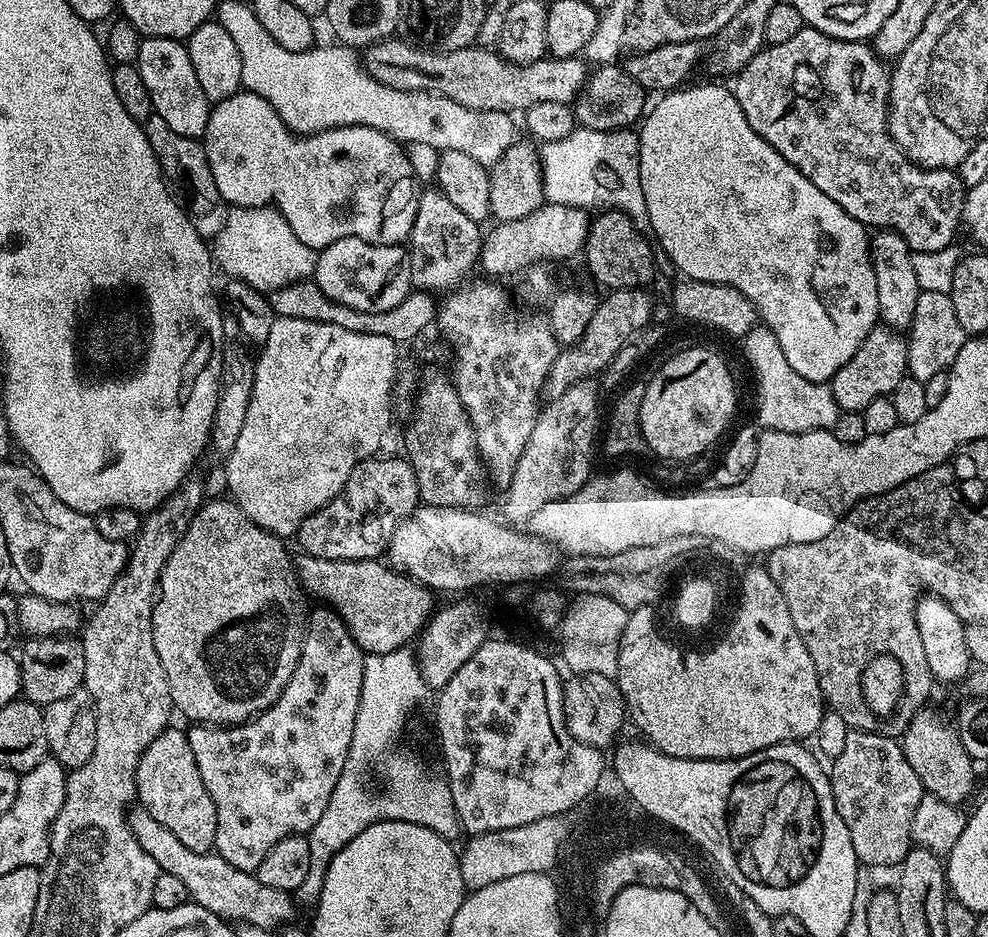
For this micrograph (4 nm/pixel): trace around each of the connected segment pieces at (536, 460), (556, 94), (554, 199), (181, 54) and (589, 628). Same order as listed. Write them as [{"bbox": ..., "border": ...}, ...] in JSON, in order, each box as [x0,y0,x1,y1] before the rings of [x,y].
[{"bbox":[503,382,602,526],"border":[[[592,382],[572,384],[561,396],[549,399],[530,430],[530,442],[518,458],[514,478],[503,489],[503,519],[512,526],[527,525],[528,520],[546,502],[554,502],[574,494],[593,475],[592,447],[598,444],[598,425],[602,420],[596,388]]]},{"bbox":[362,38,590,114],"border":[[[389,38],[369,44],[362,52],[362,67],[378,82],[403,92],[434,92],[437,96],[445,96],[458,106],[473,108],[476,112],[506,112],[509,114],[523,113],[540,102],[560,102],[571,105],[579,96],[584,84],[588,81],[590,68],[583,59],[575,56],[557,56],[545,58],[529,64],[512,64],[505,60],[499,51],[492,48],[473,46],[449,52],[434,52],[430,48],[422,48],[407,39]]]},{"bbox":[538,127,651,233],"border":[[[577,127],[560,141],[541,143],[538,151],[547,203],[624,212],[638,231],[651,233],[650,214],[646,210],[646,194],[642,194],[640,177],[640,138],[635,131],[603,132]]]},{"bbox":[135,37,212,140],"border":[[[143,37],[135,65],[142,74],[142,82],[146,82],[146,90],[150,90],[153,113],[160,116],[162,122],[170,126],[170,130],[175,130],[186,138],[200,140],[208,125],[212,104],[206,94],[202,94],[202,86],[194,75],[187,43],[174,38]]]},{"bbox":[560,594,629,677],"border":[[[598,594],[577,595],[571,601],[564,617],[560,619],[560,652],[564,655],[563,667],[569,673],[602,674],[615,677],[618,670],[618,650],[622,642],[622,630],[626,630],[629,609],[618,606],[614,598]]]}]

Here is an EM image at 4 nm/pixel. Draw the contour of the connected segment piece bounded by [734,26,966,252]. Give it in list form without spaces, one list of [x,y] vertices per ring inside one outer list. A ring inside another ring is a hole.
[[[806,26],[802,30],[798,30],[798,34],[794,34],[794,38],[788,39],[787,42],[769,44],[761,48],[756,56],[750,58],[743,69],[735,73],[734,91],[738,98],[738,106],[742,106],[742,114],[746,114],[746,122],[750,122],[752,129],[766,142],[770,142],[770,146],[774,146],[774,150],[778,150],[778,154],[782,154],[782,158],[786,158],[786,162],[790,162],[806,178],[810,178],[810,182],[814,182],[814,186],[818,186],[818,190],[822,190],[822,194],[834,198],[834,202],[838,202],[838,206],[842,206],[842,210],[846,210],[846,214],[850,214],[850,218],[862,222],[872,230],[887,230],[902,234],[902,238],[906,238],[906,242],[912,247],[913,252],[942,250],[952,246],[956,240],[956,227],[958,229],[961,227],[964,214],[966,189],[964,183],[960,181],[959,175],[953,169],[920,168],[913,164],[912,160],[906,158],[904,151],[894,142],[892,135],[888,133],[888,99],[890,98],[892,73],[889,65],[884,64],[887,63],[876,55],[875,47],[869,46],[867,43],[859,40],[830,38],[826,34]]]

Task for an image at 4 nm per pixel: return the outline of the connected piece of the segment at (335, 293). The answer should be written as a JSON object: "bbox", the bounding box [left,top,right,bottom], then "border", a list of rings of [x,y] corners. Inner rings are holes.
{"bbox":[314,236,413,312],"border":[[[357,236],[338,238],[338,242],[319,249],[314,279],[326,298],[367,312],[390,310],[413,291],[410,258],[404,244],[371,244]]]}

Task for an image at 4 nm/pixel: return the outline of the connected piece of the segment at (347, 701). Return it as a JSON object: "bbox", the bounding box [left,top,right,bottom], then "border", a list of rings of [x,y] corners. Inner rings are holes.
{"bbox":[187,606,365,873],"border":[[[327,606],[313,607],[308,614],[304,645],[300,661],[290,674],[290,682],[280,697],[262,714],[245,724],[235,726],[209,726],[196,724],[187,729],[190,750],[194,750],[194,762],[198,762],[198,774],[214,798],[216,811],[215,853],[230,866],[243,872],[255,873],[266,858],[266,850],[287,836],[302,836],[322,818],[326,802],[338,786],[338,778],[350,750],[350,738],[354,734],[354,718],[358,714],[358,698],[362,698],[362,672],[365,653],[354,642],[350,630],[340,616]]]}

